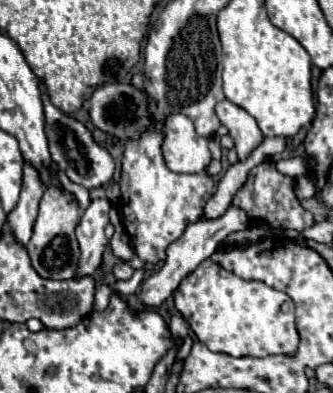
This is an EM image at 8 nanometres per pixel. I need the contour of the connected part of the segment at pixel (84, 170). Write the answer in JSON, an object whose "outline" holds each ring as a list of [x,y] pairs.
{"outline":[[[40,84],[42,88],[42,94],[44,94],[44,116],[46,116],[46,134],[48,134],[48,140],[50,140],[50,154],[52,154],[52,160],[58,162],[60,170],[74,182],[74,184],[80,184],[88,190],[92,188],[100,188],[104,184],[110,182],[112,174],[114,174],[114,160],[112,156],[100,148],[94,140],[92,140],[92,134],[86,130],[84,124],[80,124],[78,120],[66,116],[64,112],[60,112],[56,106],[50,104],[48,100],[48,94],[46,94],[46,88]]]}

